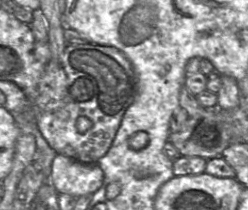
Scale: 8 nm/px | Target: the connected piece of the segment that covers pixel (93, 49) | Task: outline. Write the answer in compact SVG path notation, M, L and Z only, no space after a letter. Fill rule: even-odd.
M94 43L67 45L61 64L67 77L64 106L40 114L37 127L58 155L83 164L96 164L109 151L126 110L136 98L137 76L125 54L114 47ZM79 117L87 117L93 123L85 133L76 128Z

